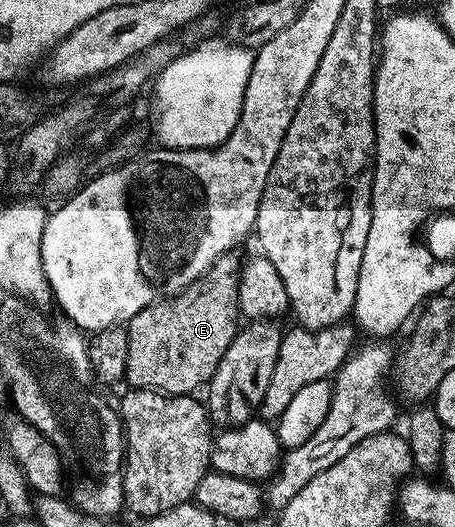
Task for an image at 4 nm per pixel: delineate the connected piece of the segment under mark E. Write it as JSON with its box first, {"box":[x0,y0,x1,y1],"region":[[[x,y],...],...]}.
{"box":[123,250,242,396],"region":[[[236,250],[222,253],[214,262],[214,266],[210,266],[208,273],[202,279],[193,282],[179,299],[157,300],[155,304],[146,306],[138,314],[134,314],[134,318],[128,321],[128,345],[123,379],[128,382],[129,389],[162,392],[165,396],[187,396],[195,393],[195,388],[203,389],[207,385],[222,363],[222,354],[226,354],[230,342],[234,342],[237,332],[242,327],[238,302],[242,256],[238,253]]]}

